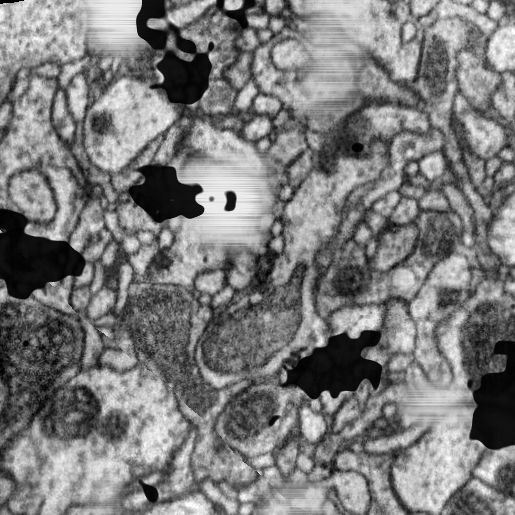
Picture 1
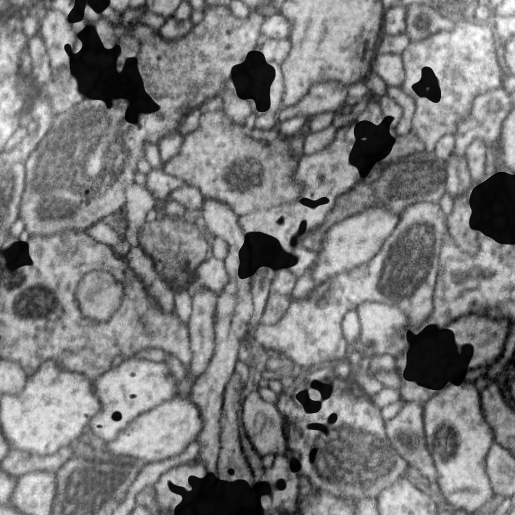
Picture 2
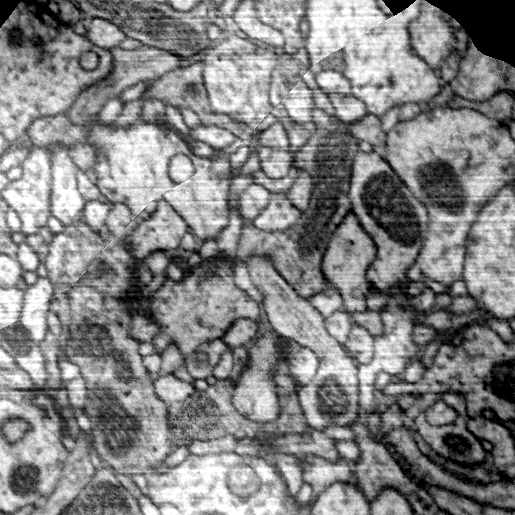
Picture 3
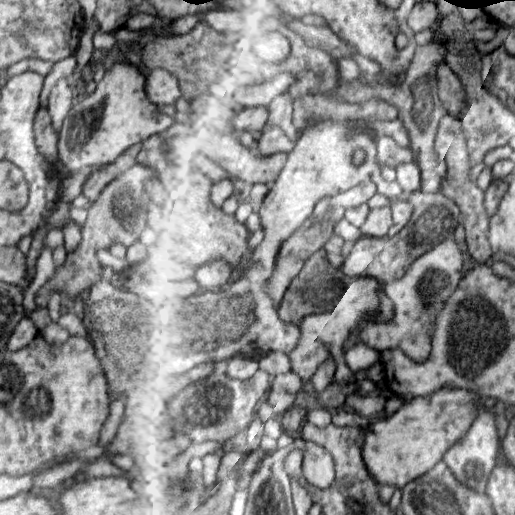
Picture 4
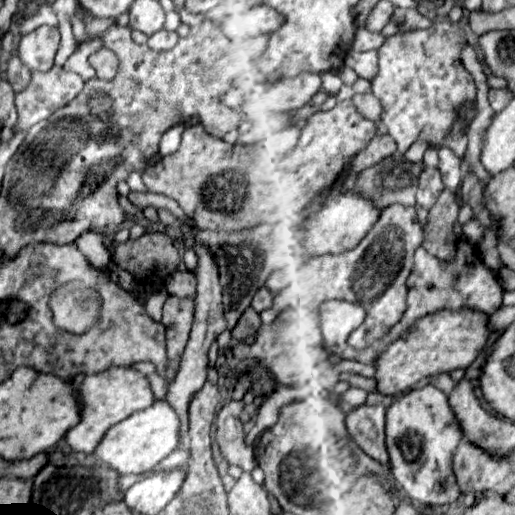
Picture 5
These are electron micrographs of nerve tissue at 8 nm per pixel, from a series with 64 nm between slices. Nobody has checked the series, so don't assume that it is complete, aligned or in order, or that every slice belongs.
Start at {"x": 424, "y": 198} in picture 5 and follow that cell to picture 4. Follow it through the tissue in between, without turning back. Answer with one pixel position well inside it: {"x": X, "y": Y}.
{"x": 492, "y": 198}

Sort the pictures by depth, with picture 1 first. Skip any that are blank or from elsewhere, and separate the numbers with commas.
1, 4, 3, 2, 5

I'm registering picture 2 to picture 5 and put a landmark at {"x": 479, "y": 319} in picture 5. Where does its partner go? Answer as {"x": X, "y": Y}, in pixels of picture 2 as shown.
{"x": 511, "y": 317}

